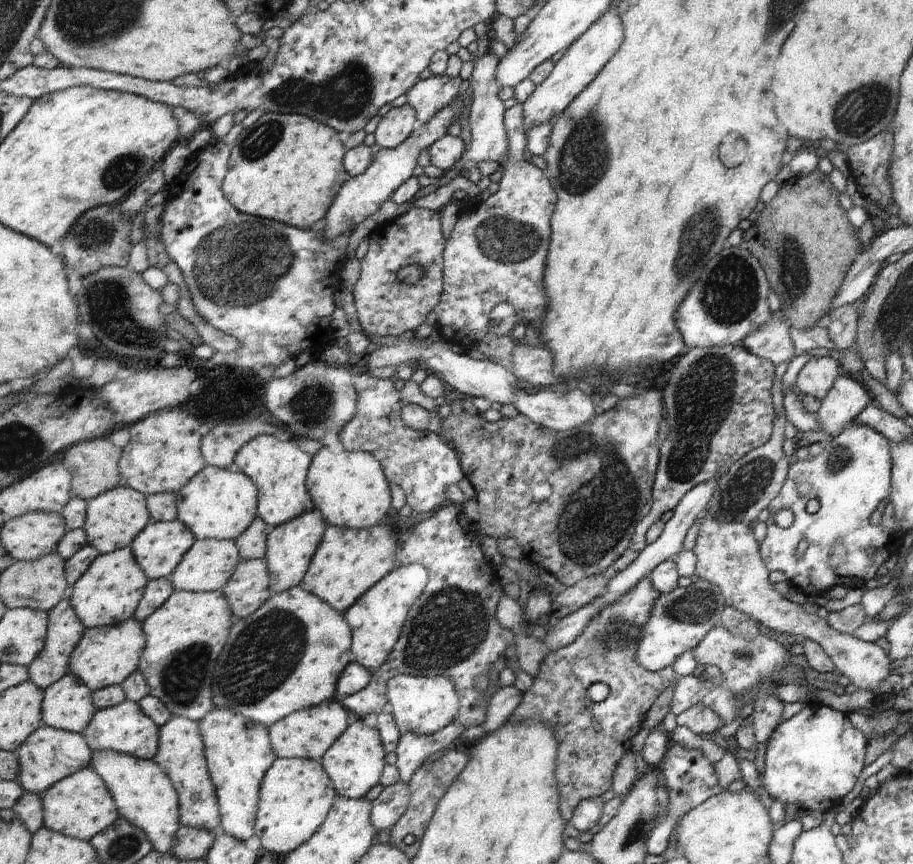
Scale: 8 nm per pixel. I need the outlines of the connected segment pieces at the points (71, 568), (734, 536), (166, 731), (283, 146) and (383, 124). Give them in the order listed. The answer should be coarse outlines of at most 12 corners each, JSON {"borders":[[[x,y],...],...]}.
{"borders":[[[115,487],[87,499],[90,544],[66,560],[72,588],[99,558],[153,522],[146,494]],[[697,519],[698,580],[724,606],[816,642],[857,690],[889,674],[883,644],[807,614],[767,580],[751,526]],[[200,723],[160,726],[154,760],[180,797],[180,824],[219,832]],[[263,113],[235,141],[224,195],[309,230],[348,170],[336,129]],[[408,102],[389,108],[375,130],[380,148],[397,148],[420,125]]]}

